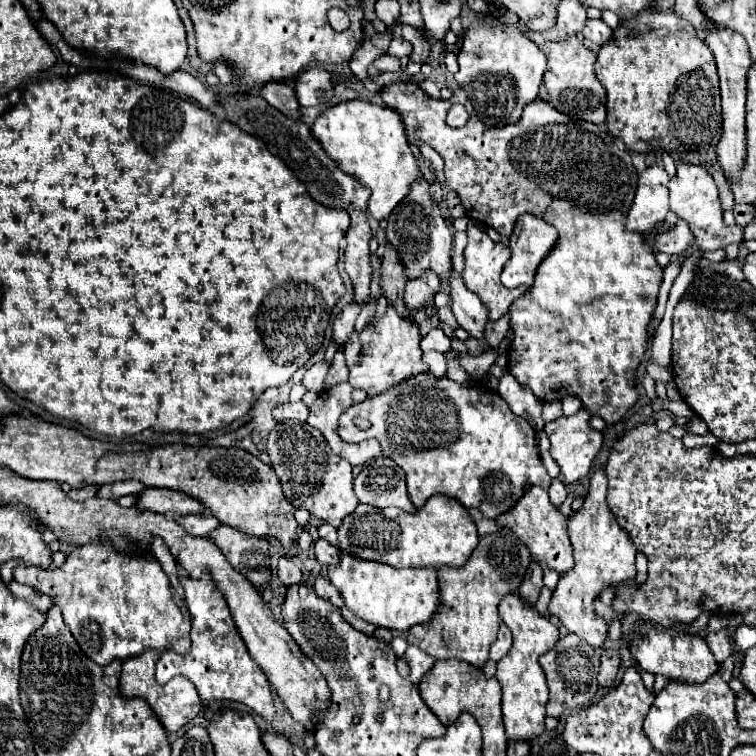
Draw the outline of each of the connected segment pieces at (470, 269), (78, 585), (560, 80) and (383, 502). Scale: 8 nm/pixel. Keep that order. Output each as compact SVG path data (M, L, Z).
M470 221L468 223L468 229L466 229L466 235L468 235L468 245L466 245L466 251L464 251L464 281L466 281L466 287L476 293L482 303L488 307L488 319L490 321L496 321L500 319L502 315L508 313L510 305L514 299L518 299L520 295L526 293L526 287L516 287L516 289L506 289L502 283L500 283L500 271L504 267L504 263L510 259L510 249L502 243L494 243L486 231L480 229L480 225L476 221Z
M94 541L70 553L58 569L18 565L14 581L50 595L62 609L64 623L80 649L102 667L114 659L136 657L146 649L172 649L180 655L190 651L190 619L184 621L182 609L172 601L168 575L154 557L134 557L120 553L106 541Z
M520 29L524 35L530 35L532 41L538 43L542 53L548 59L548 69L544 73L544 87L548 91L548 103L558 109L560 113L566 113L574 119L590 121L596 125L602 125L606 121L606 91L600 85L600 81L594 75L594 61L596 55L582 45L578 37L568 37L566 41L554 43L554 41L540 41L534 33Z
M378 457L362 469L354 479L354 493L360 503L374 507L400 507L406 513L416 513L406 493L404 473L388 457Z

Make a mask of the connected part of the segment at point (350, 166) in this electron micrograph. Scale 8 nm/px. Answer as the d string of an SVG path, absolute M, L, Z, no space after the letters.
M346 101L318 115L312 125L312 133L338 169L352 175L372 191L368 211L376 221L386 219L402 197L410 193L410 185L424 177L408 145L402 119L390 107L380 107L366 101Z

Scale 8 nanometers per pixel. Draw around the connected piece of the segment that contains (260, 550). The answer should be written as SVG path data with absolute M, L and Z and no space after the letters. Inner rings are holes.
M228 525L214 529L208 539L224 553L236 571L240 571L252 585L264 587L270 581L270 553L268 541L244 535Z

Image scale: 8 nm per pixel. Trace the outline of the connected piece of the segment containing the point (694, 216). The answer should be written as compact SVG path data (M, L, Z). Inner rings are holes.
M678 161L676 167L678 173L674 179L670 179L670 211L688 223L694 235L694 243L702 251L716 251L716 249L724 249L730 243L738 243L744 235L744 229L738 225L724 223L722 207L718 199L718 187L712 175L708 175L708 171L700 165L686 165Z

